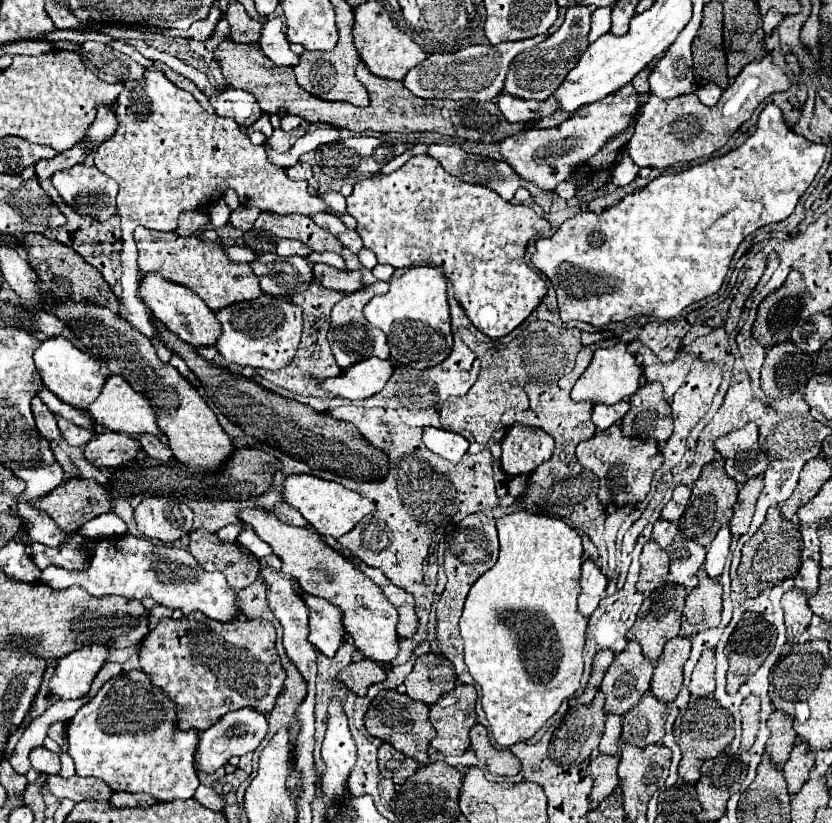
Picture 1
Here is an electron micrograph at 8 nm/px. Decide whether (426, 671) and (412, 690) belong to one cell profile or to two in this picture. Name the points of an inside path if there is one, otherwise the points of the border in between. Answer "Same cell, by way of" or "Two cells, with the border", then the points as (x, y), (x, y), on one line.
Same cell, by way of (415, 677)

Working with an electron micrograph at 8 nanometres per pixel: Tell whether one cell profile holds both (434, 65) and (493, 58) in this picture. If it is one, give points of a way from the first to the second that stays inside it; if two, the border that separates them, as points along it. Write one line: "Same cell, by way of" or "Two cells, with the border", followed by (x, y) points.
Same cell, by way of (487, 65)

